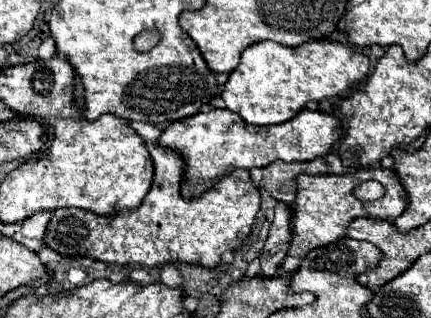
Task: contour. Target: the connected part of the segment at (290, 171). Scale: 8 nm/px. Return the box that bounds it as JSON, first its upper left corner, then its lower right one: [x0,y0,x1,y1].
[260,158,328,204]

